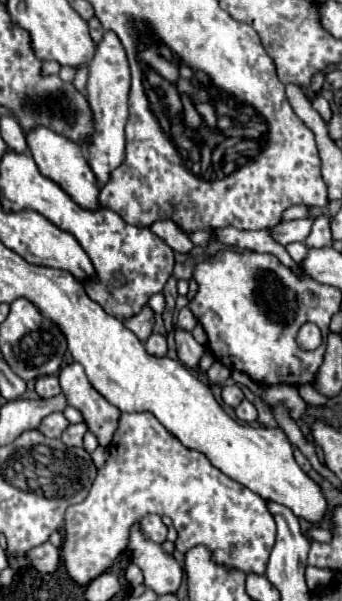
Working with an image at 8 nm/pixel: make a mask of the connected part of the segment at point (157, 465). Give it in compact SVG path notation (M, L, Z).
M123 413L107 451L109 461L99 469L87 499L71 505L65 515L65 541L61 553L73 581L87 585L91 579L105 573L117 555L127 549L131 527L147 513L165 515L173 521L173 527L177 529L175 547L179 553L185 555L191 547L205 545L211 555L215 555L219 567L235 567L245 575L265 575L263 567L267 567L267 555L271 553L271 543L275 543L275 521L271 519L271 511L267 511L267 503L259 495L223 475L203 453L183 447L151 413Z

